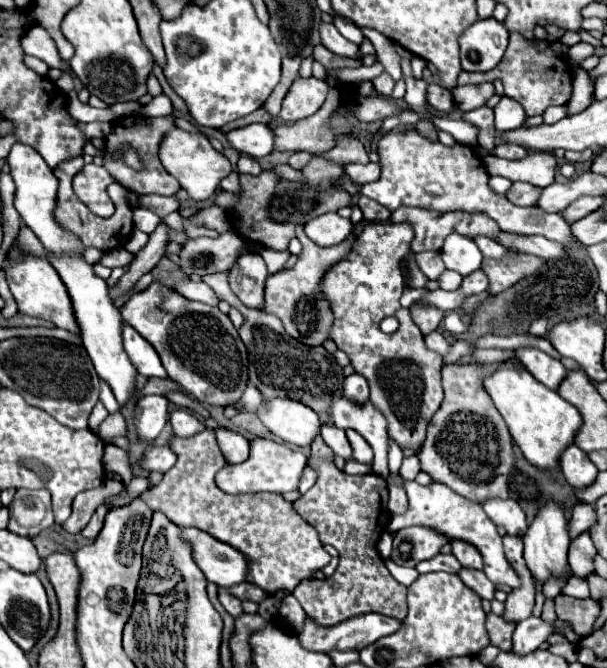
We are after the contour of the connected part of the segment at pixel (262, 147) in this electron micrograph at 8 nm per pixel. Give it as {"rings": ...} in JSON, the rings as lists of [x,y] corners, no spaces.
{"rings":[[[250,123],[228,133],[230,145],[250,157],[264,157],[274,149],[274,129],[268,123]]]}

